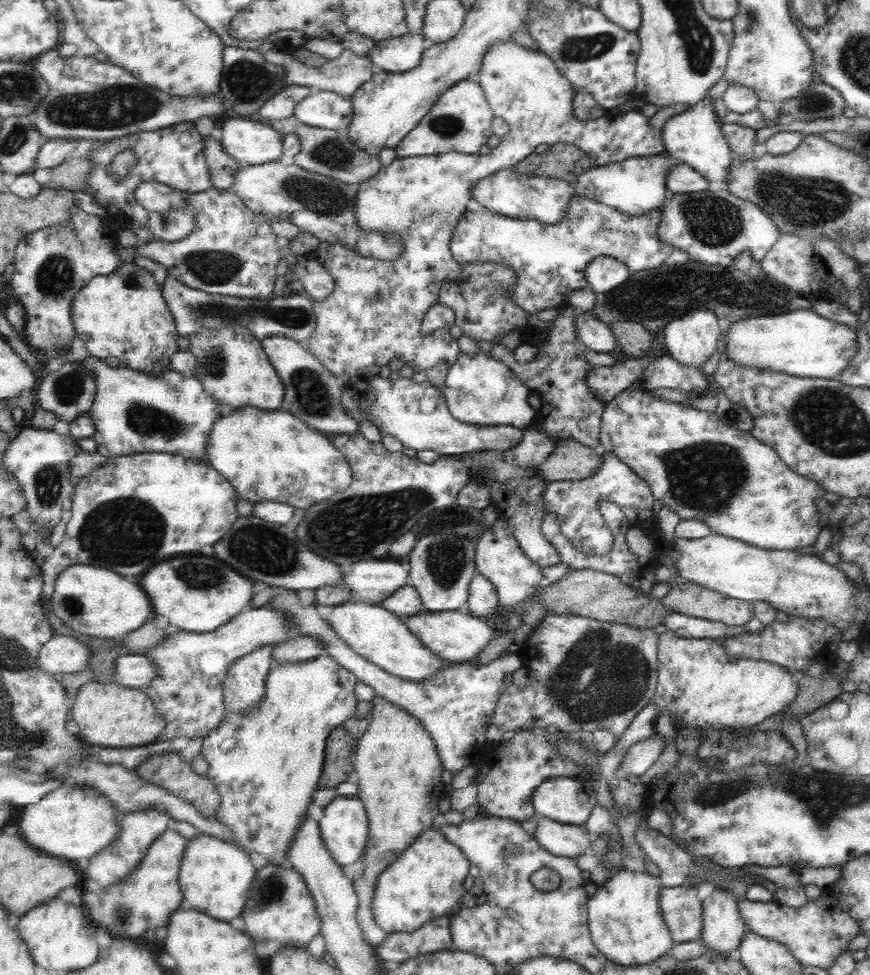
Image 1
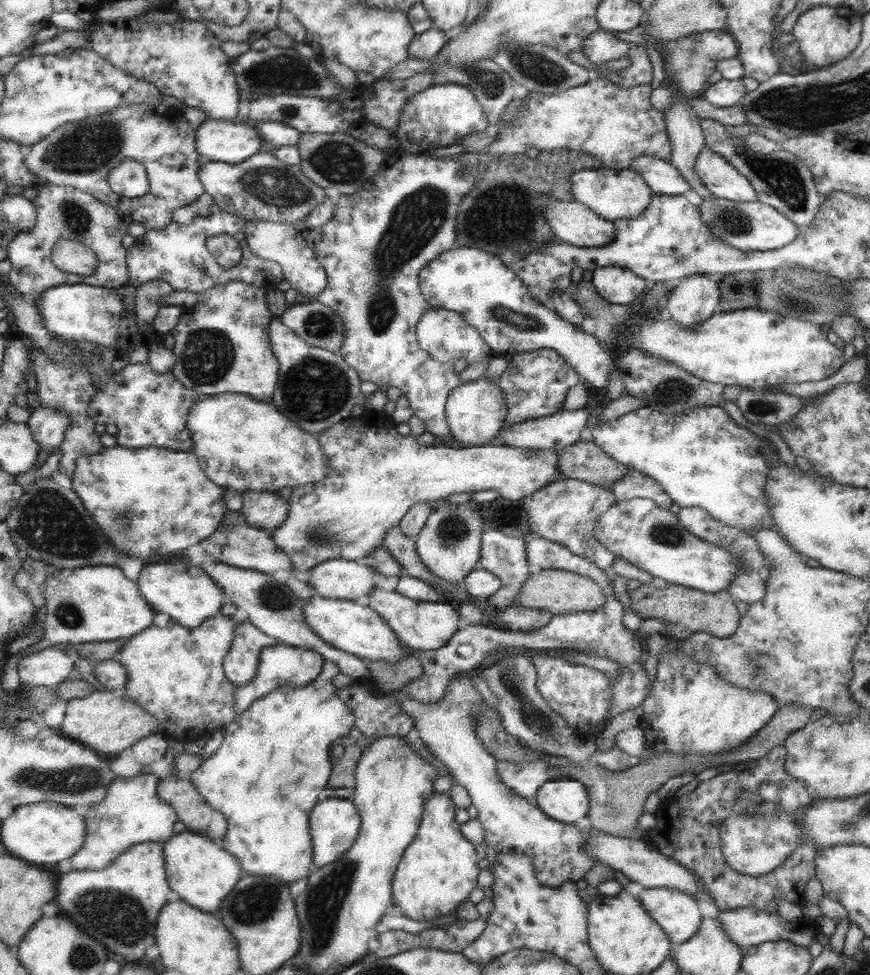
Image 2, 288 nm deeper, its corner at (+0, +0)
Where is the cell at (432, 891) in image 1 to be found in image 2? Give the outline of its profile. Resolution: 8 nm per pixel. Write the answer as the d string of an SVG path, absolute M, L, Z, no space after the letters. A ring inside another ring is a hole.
M433 792L429 796L429 800L425 800L425 804L423 804L423 814L421 814L417 834L413 836L413 840L405 848L405 852L395 868L395 874L391 880L393 906L399 906L403 916L407 916L411 920L433 922L435 918L441 918L449 912L455 912L457 906L469 898L469 892L473 888L477 888L477 876L481 872L477 862L481 860L481 852L473 842L469 842L465 836L461 836L459 824L453 820L453 814L455 814L455 804L451 802L451 798Z

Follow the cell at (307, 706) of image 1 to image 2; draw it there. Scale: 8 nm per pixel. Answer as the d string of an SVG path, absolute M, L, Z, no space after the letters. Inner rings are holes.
M325 662L319 676L303 688L277 688L267 696L255 700L241 716L233 718L221 728L221 746L189 774L191 784L197 788L203 802L227 820L227 834L219 842L229 854L235 856L243 874L257 878L279 880L285 886L295 880L307 878L307 868L313 862L309 814L323 798L331 776L331 746L333 740L349 736L355 724L353 710L335 696L331 678L341 674L335 662Z

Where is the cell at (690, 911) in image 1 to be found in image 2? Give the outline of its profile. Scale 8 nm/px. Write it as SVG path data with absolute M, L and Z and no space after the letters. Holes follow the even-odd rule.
M645 888L637 900L649 912L651 920L667 934L671 946L685 944L701 924L695 898L683 892L671 888Z

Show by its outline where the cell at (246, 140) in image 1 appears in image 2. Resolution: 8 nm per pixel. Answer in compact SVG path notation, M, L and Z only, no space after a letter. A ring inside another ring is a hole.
M205 120L195 130L195 150L203 164L239 164L257 154L259 146L259 132L245 124Z

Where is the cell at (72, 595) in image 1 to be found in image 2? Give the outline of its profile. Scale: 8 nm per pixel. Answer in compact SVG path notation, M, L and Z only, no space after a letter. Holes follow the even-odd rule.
M85 566L85 568L73 568L73 570L53 570L47 580L45 580L45 620L43 620L43 638L41 638L41 646L39 648L33 648L33 650L41 650L41 648L53 648L53 646L63 646L63 644L105 644L105 642L113 642L113 640L119 640L119 638L131 638L143 630L147 630L151 626L151 618L153 618L153 610L151 606L141 598L141 594L137 592L137 584L123 578L121 570L115 566Z

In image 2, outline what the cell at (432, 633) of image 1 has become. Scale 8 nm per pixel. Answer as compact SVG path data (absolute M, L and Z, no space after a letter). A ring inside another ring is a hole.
M379 586L369 592L369 608L393 630L399 642L407 650L437 650L441 648L457 630L457 610L455 604L425 604L417 600L409 600L393 590L381 590Z

